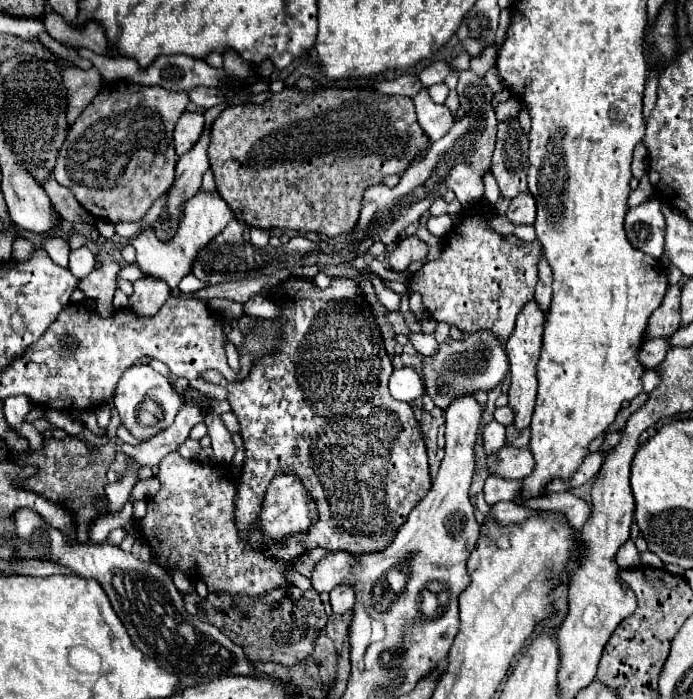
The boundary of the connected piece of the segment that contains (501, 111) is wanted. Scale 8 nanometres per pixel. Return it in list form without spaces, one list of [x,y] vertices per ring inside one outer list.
[[[511,98],[507,102],[497,104],[495,114],[498,121],[515,118],[520,112],[521,104],[518,99]]]

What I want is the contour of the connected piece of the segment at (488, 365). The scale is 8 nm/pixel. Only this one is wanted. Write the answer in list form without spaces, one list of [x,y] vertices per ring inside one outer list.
[[[477,330],[465,334],[463,340],[453,340],[451,336],[439,344],[439,350],[433,356],[419,356],[421,374],[425,384],[425,394],[441,410],[447,410],[449,404],[461,396],[473,396],[477,392],[489,392],[509,372],[509,356],[499,338],[489,330]]]

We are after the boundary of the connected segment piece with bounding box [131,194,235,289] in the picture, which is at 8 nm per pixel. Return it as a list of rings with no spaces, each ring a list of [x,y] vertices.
[[[199,194],[195,198],[191,198],[185,204],[185,216],[175,232],[175,236],[169,242],[161,242],[153,232],[143,232],[139,234],[131,244],[137,250],[137,266],[139,268],[149,268],[149,274],[159,276],[163,282],[174,289],[178,287],[183,276],[193,272],[193,264],[199,256],[199,252],[217,236],[225,230],[225,226],[233,220],[233,212],[229,210],[229,206],[225,204],[225,200],[221,200],[221,196],[217,194]]]

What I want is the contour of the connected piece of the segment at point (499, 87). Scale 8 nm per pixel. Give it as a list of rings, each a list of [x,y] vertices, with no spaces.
[[[495,64],[487,70],[487,74],[485,74],[483,78],[485,78],[487,86],[493,90],[493,94],[499,94],[499,92],[503,92],[503,90],[505,90],[505,84],[501,82],[501,76],[499,76],[499,72],[497,72],[497,66],[495,66]]]

